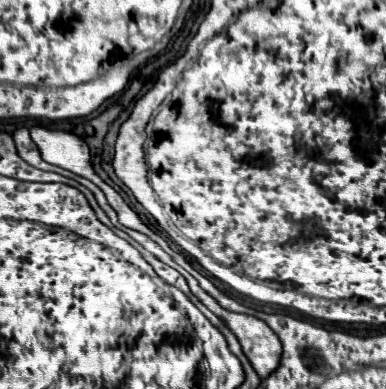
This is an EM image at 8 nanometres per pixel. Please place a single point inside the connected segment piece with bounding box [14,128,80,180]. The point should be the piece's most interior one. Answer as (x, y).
(27, 149)

